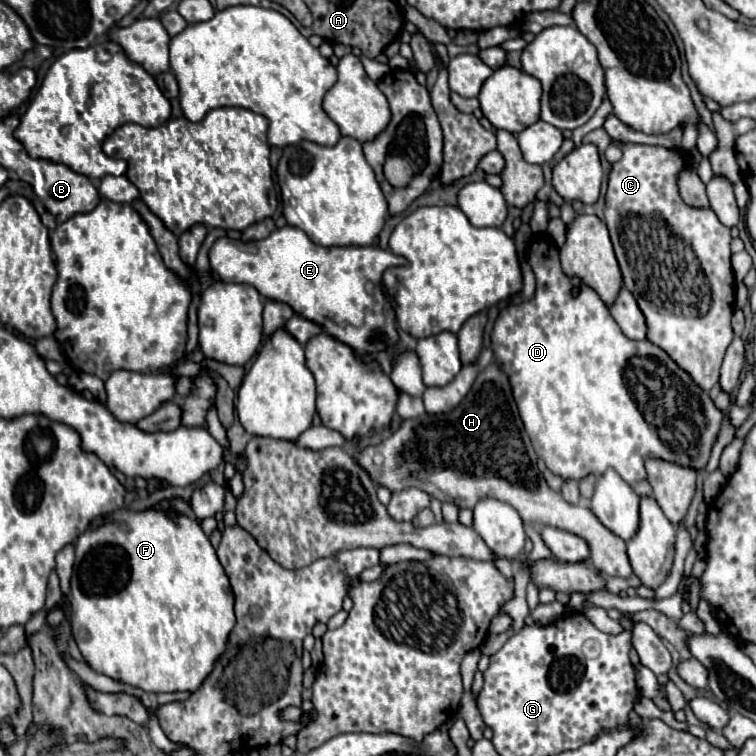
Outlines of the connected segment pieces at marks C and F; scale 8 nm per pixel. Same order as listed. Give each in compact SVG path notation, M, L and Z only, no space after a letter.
M615 141L615 145L623 151L623 157L611 165L611 173L609 173L609 187L607 187L607 195L605 195L605 223L611 235L611 243L615 249L615 257L623 275L623 285L633 293L641 313L645 315L645 323L647 323L647 339L651 343L655 343L657 347L661 347L683 371L687 371L691 375L691 379L701 387L701 389L711 389L717 381L719 381L719 367L723 361L723 353L729 347L731 339L733 339L733 331L731 331L731 313L733 313L733 301L735 301L735 279L733 279L733 269L731 269L731 251L729 251L729 243L731 243L731 233L729 227L725 227L715 213L705 213L703 209L695 209L689 207L681 197L679 197L679 187L677 187L677 179L679 173L685 169L685 157L683 153L675 151L675 149L667 149L667 147L659 147L659 145L639 145L639 143L621 143Z
M117 509L107 525L99 521L95 529L87 529L77 539L69 605L73 639L83 659L97 673L147 693L193 693L225 651L227 635L235 625L229 579L199 521L153 509Z

